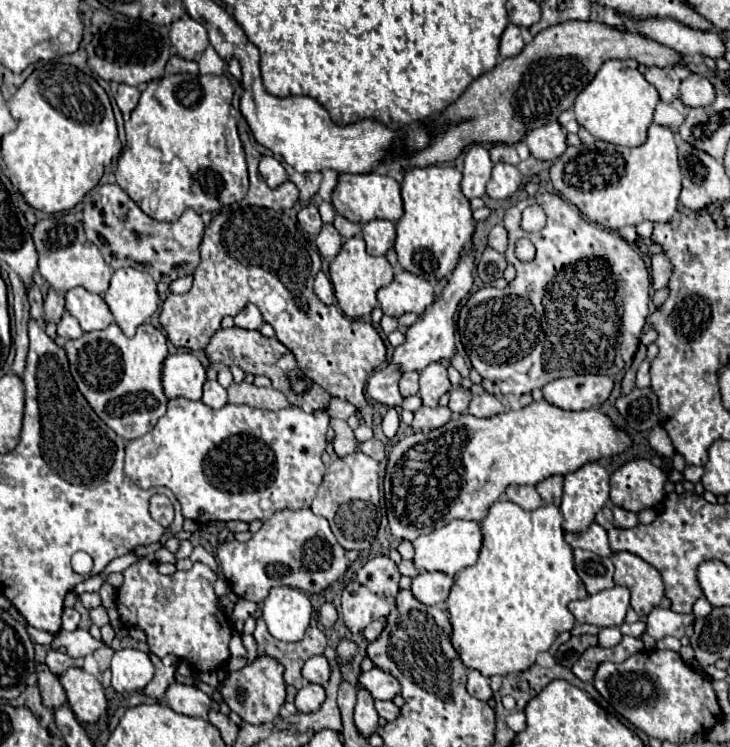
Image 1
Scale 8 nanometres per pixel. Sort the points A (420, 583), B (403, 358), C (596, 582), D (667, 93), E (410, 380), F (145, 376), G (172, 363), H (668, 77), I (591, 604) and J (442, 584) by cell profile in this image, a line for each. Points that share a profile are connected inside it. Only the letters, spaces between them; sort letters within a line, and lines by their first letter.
A J
B
C
D H
E
F
G
I

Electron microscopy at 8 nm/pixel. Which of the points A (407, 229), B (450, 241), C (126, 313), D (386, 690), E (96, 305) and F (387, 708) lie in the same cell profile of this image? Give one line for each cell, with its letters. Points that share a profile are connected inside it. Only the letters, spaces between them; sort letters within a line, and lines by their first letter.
A B
C
D
E
F

